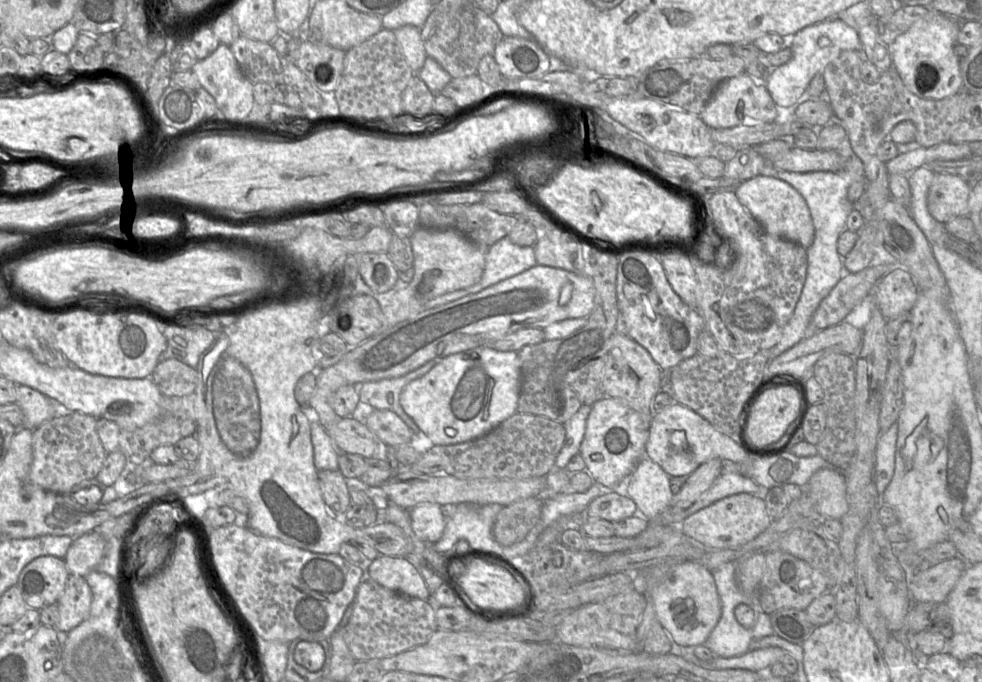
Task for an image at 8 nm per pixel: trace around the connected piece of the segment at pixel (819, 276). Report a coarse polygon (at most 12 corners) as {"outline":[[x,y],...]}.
{"outline":[[831,171],[770,175],[805,199],[815,237],[806,280],[770,361],[809,334],[821,301],[849,274],[837,250],[855,209]]}

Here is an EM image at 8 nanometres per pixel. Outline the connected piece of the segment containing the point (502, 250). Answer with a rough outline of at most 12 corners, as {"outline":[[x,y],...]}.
{"outline":[[506,236],[486,250],[478,283],[433,299],[427,308],[480,292],[538,265],[534,246]]}

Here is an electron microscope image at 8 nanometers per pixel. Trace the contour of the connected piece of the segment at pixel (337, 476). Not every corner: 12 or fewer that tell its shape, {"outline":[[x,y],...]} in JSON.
{"outline":[[339,469],[319,471],[325,503],[343,516],[352,505],[350,481]]}

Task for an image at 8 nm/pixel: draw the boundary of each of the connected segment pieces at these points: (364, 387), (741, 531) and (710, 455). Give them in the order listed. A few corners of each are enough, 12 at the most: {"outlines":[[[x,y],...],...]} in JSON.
{"outlines":[[[441,358],[401,377],[362,383],[360,401],[394,412],[425,445],[421,430],[402,409],[399,398],[409,382],[425,375]],[[740,493],[679,526],[710,549],[733,549],[772,521],[763,498]],[[678,402],[654,413],[645,457],[669,476],[720,458],[744,464],[734,436]]]}

